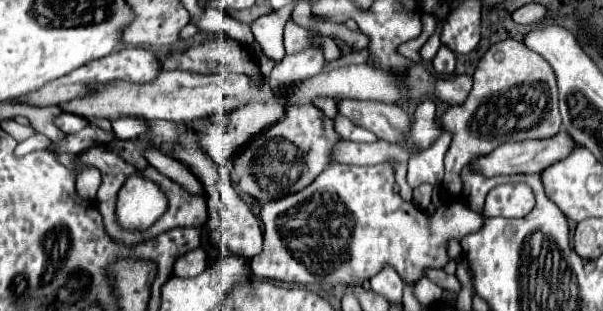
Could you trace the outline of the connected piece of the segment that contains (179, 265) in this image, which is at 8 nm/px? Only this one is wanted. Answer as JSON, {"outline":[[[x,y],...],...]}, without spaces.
{"outline":[[[194,249],[192,253],[186,253],[176,261],[174,275],[188,279],[188,277],[200,275],[204,269],[206,269],[206,253],[202,249]]]}

